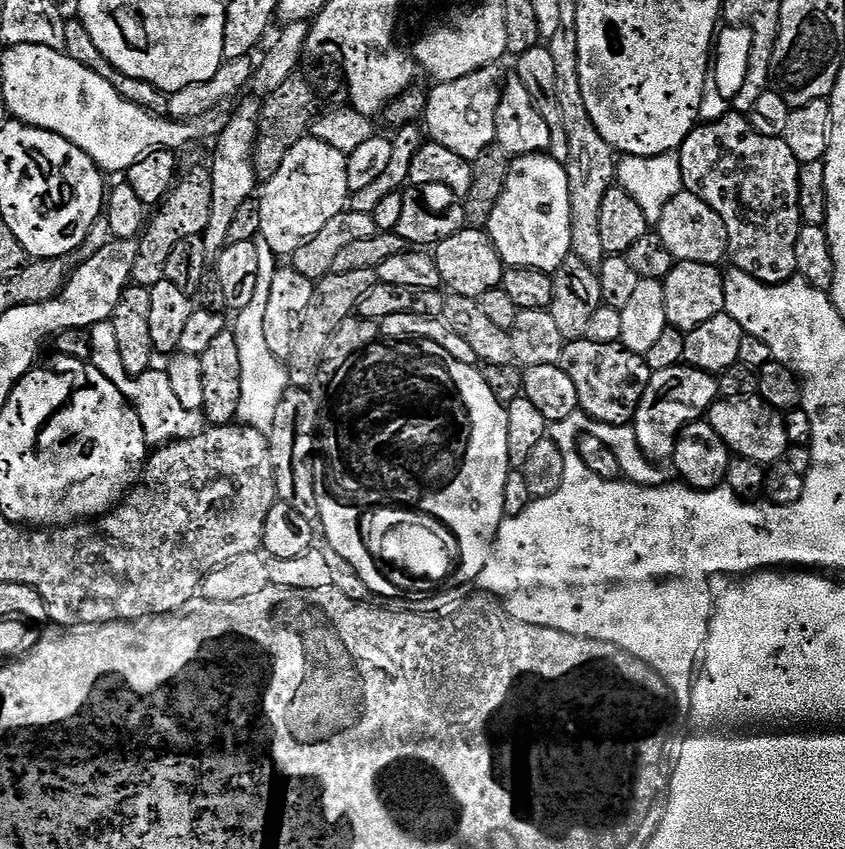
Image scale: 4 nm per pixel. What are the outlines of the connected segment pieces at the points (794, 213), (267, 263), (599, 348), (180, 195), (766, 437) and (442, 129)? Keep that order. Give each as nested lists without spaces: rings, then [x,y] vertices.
[[[731,110],[716,121],[697,123],[689,136],[682,142],[682,146],[678,149],[678,155],[680,157],[680,165],[682,166],[683,191],[702,198],[702,202],[706,202],[706,206],[710,206],[716,211],[718,218],[722,218],[722,222],[726,226],[726,234],[728,235],[728,256],[730,260],[737,264],[737,269],[740,272],[745,272],[754,278],[758,278],[763,284],[781,284],[793,279],[797,275],[794,246],[798,242],[798,234],[802,227],[800,203],[798,202],[798,178],[800,177],[801,163],[794,158],[794,153],[790,151],[790,146],[786,146],[783,138],[760,134],[752,125],[751,119],[747,115]]]
[[[257,239],[256,245],[258,246],[258,286],[254,289],[254,299],[234,316],[236,319],[234,331],[242,354],[242,398],[238,406],[238,420],[241,425],[257,428],[259,432],[268,434],[272,430],[274,413],[278,411],[278,402],[282,402],[282,394],[290,385],[285,361],[274,358],[274,354],[270,354],[265,333],[270,282],[274,282],[278,258],[264,240]]]
[[[586,339],[569,340],[564,345],[559,365],[566,370],[566,374],[570,374],[574,386],[578,386],[580,408],[584,410],[585,414],[598,422],[610,424],[631,425],[635,421],[636,411],[642,402],[642,394],[646,394],[646,386],[653,374],[645,357],[632,352],[619,342],[607,344]]]
[[[207,167],[192,168],[181,175],[172,185],[163,204],[155,209],[142,235],[139,237],[138,258],[134,258],[132,284],[150,289],[164,279],[166,262],[178,242],[191,235],[203,236],[206,222],[210,222],[210,198],[212,197],[212,174]]]
[[[758,394],[746,397],[730,397],[728,399],[717,398],[707,410],[706,421],[714,428],[718,436],[722,438],[722,442],[728,447],[733,457],[750,458],[750,462],[758,462],[759,464],[769,466],[775,464],[776,461],[785,459],[789,455],[787,452],[790,451],[790,445],[786,438],[784,413],[767,404]]]
[[[495,67],[474,70],[456,81],[437,83],[433,92],[427,93],[428,105],[422,117],[422,124],[428,127],[431,143],[454,150],[469,162],[478,158],[482,150],[497,143],[495,134],[495,114],[502,93],[502,84],[496,81]]]

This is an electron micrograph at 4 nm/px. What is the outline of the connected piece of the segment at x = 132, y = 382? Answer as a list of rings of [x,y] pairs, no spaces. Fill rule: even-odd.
[[[95,324],[90,330],[92,338],[91,365],[98,369],[106,378],[118,386],[118,390],[124,395],[129,404],[136,409],[139,421],[142,422],[144,437],[149,445],[159,446],[171,443],[174,440],[188,440],[198,432],[205,431],[206,421],[201,411],[186,410],[182,402],[178,402],[174,390],[171,389],[170,378],[167,371],[158,371],[158,368],[151,368],[138,376],[132,376],[126,366],[122,366],[122,354],[118,354],[114,342],[114,326],[107,324]]]

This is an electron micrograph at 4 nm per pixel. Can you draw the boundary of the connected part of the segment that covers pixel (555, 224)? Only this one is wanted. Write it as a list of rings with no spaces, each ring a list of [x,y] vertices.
[[[544,152],[527,153],[525,156],[515,157],[508,165],[506,186],[502,190],[502,198],[498,198],[498,206],[494,206],[486,231],[507,267],[556,273],[558,266],[562,266],[562,262],[566,262],[566,258],[572,255],[570,182],[567,167],[561,161],[555,160],[551,154]]]

